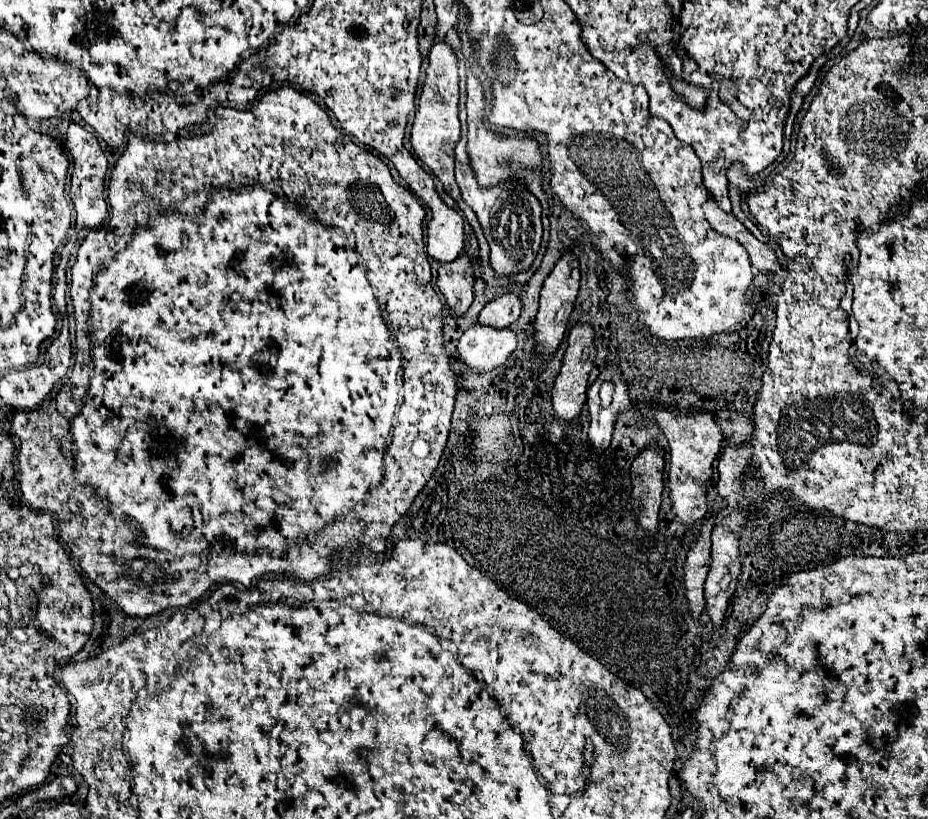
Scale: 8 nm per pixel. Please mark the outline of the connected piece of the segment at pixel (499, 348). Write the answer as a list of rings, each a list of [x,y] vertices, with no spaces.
[[[471,325],[459,339],[457,357],[475,371],[491,371],[507,361],[517,347],[517,331],[507,327],[503,331],[495,327]]]

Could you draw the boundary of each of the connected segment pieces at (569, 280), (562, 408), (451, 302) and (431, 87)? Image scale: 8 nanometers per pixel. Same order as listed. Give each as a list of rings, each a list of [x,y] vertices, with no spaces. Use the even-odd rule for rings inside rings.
[[[565,251],[563,257],[555,263],[553,271],[549,273],[549,277],[545,279],[545,285],[541,289],[541,307],[539,307],[539,313],[537,313],[537,319],[535,319],[535,339],[537,339],[537,345],[535,349],[543,355],[543,357],[549,357],[553,355],[553,351],[557,351],[563,335],[565,335],[565,329],[567,329],[567,321],[569,321],[569,315],[573,311],[573,303],[575,303],[575,297],[579,293],[579,279],[581,279],[581,273],[579,273],[579,259],[573,255],[573,251]]]
[[[579,321],[571,333],[569,333],[569,347],[565,351],[565,357],[563,357],[563,367],[555,379],[555,387],[553,387],[553,409],[555,413],[565,419],[565,421],[571,421],[575,419],[579,413],[581,413],[581,407],[585,403],[585,395],[587,395],[587,377],[591,373],[591,369],[595,367],[593,365],[593,359],[597,355],[597,349],[595,349],[595,329],[585,323],[585,321]]]
[[[461,253],[451,263],[439,265],[439,289],[443,291],[447,305],[455,315],[463,315],[473,301],[473,259],[467,253]]]
[[[437,43],[429,53],[427,77],[423,83],[423,91],[419,95],[419,107],[415,111],[413,127],[411,127],[411,145],[415,155],[441,179],[445,191],[457,201],[463,203],[459,185],[455,183],[453,161],[455,161],[455,145],[459,141],[461,129],[457,119],[457,103],[459,103],[459,75],[457,75],[457,57],[449,43]],[[449,141],[449,149],[441,149],[441,143]]]

